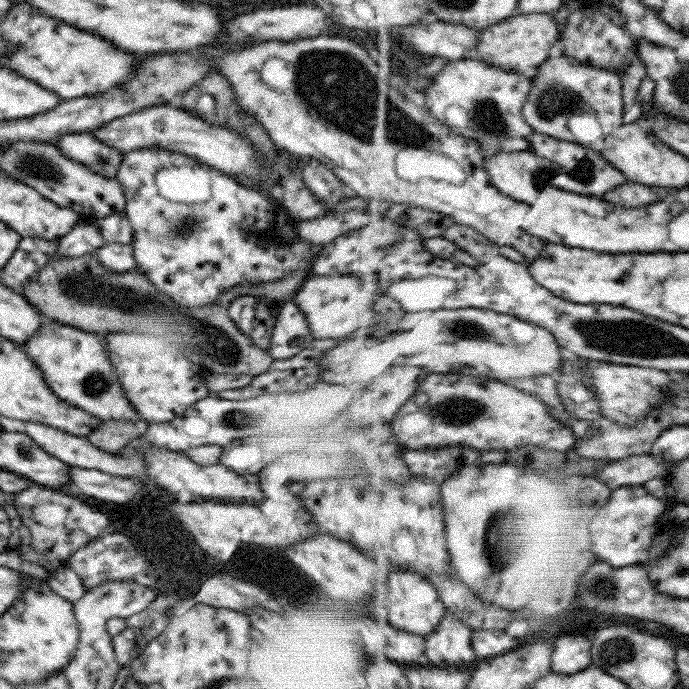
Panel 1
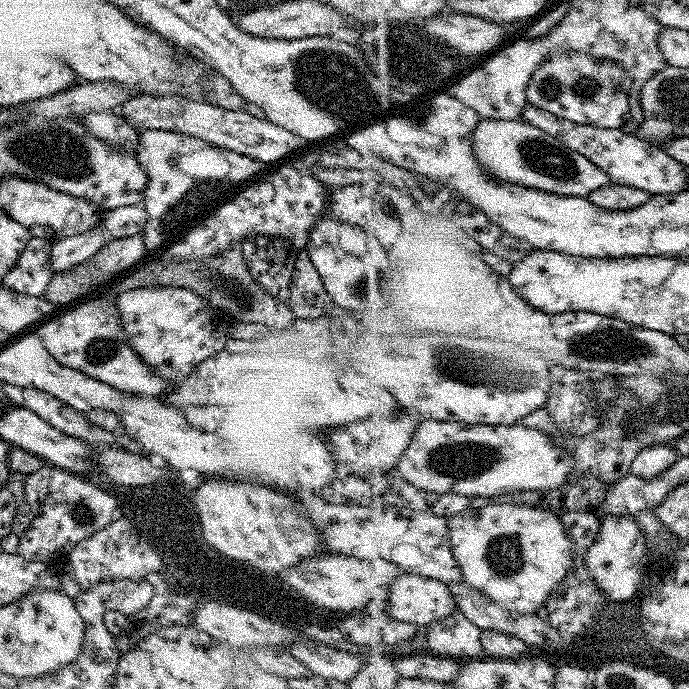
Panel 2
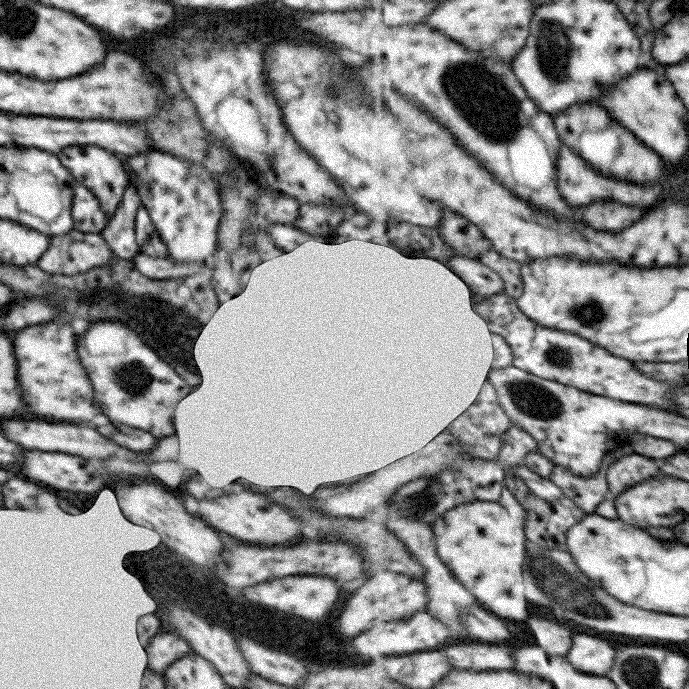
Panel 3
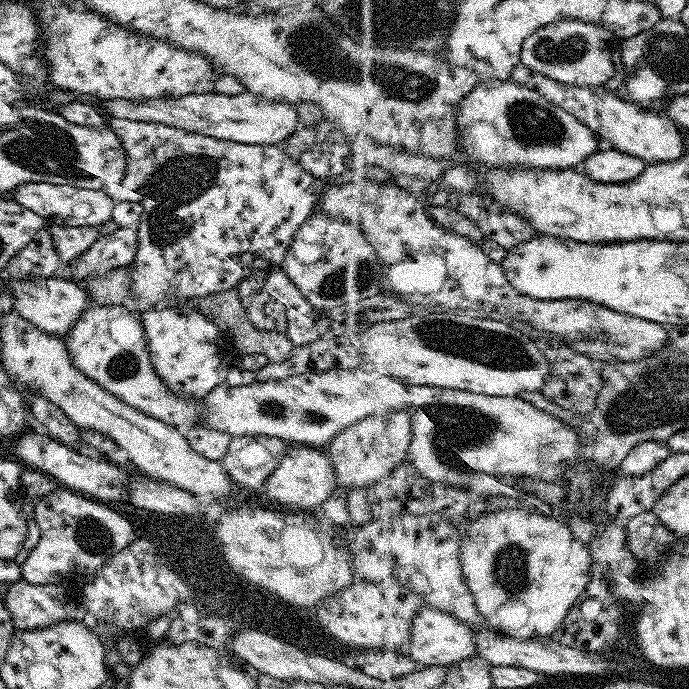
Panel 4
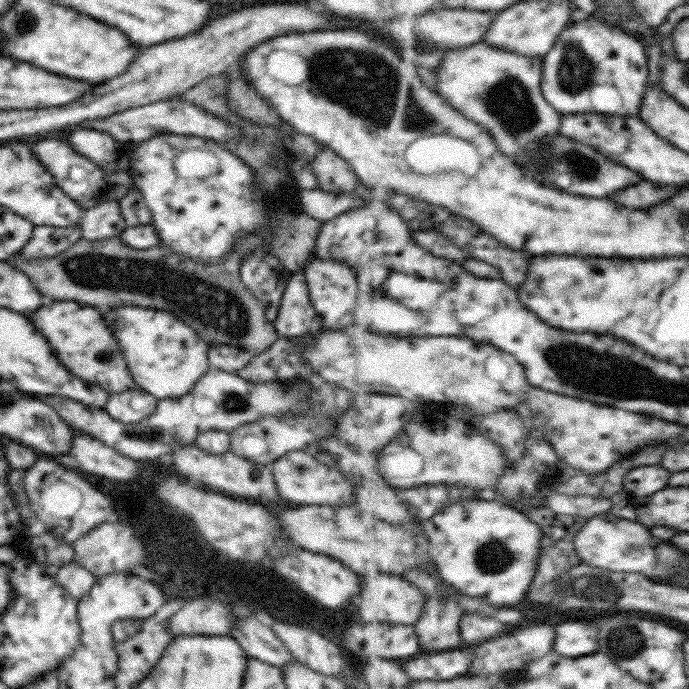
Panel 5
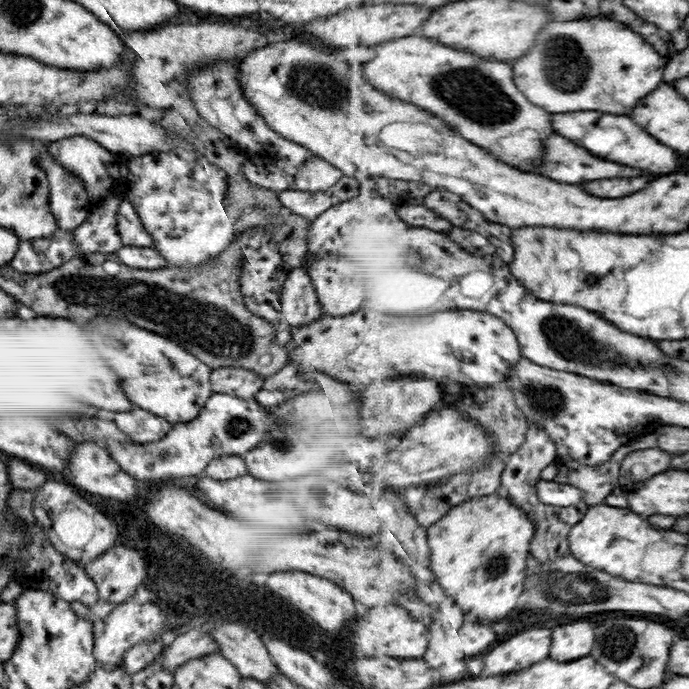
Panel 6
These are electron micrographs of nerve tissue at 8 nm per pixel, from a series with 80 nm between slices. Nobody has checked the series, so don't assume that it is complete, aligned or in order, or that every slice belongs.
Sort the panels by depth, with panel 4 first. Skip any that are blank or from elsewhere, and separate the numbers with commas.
4, 2, 1, 5, 6, 3

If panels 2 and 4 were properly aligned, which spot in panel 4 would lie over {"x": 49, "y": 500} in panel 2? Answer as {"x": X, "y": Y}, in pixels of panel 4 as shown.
{"x": 57, "y": 519}

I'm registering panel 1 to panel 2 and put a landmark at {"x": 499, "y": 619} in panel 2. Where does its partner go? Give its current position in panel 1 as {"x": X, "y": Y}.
{"x": 495, "y": 621}

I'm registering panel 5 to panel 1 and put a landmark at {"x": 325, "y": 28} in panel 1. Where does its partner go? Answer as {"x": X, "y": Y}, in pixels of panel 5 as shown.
{"x": 339, "y": 22}

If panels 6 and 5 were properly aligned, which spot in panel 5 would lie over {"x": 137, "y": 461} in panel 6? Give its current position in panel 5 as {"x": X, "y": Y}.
{"x": 127, "y": 439}

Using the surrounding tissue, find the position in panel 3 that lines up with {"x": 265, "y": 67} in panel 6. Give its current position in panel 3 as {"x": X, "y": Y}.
{"x": 280, "y": 59}

